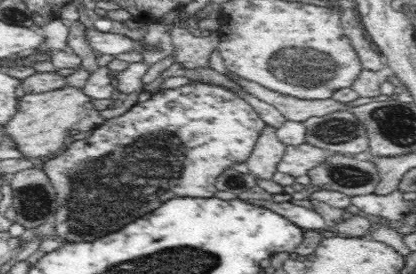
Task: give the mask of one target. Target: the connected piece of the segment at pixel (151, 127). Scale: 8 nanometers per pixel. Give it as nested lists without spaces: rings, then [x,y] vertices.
[[[192,81],[183,83],[176,88],[161,88],[157,92],[152,92],[151,97],[144,102],[137,102],[129,110],[118,117],[107,119],[101,125],[92,129],[90,136],[83,140],[73,141],[61,156],[54,156],[47,162],[44,162],[41,170],[48,176],[50,183],[53,185],[57,195],[58,209],[51,218],[55,225],[52,233],[55,233],[63,242],[74,241],[93,241],[98,236],[108,236],[110,230],[118,232],[118,228],[134,222],[138,216],[144,216],[146,212],[152,212],[158,208],[162,202],[174,198],[174,196],[194,196],[194,198],[210,198],[216,194],[216,182],[226,170],[230,169],[237,163],[246,163],[252,156],[258,137],[268,125],[260,117],[252,105],[243,97],[237,95],[234,91],[220,85]]]

